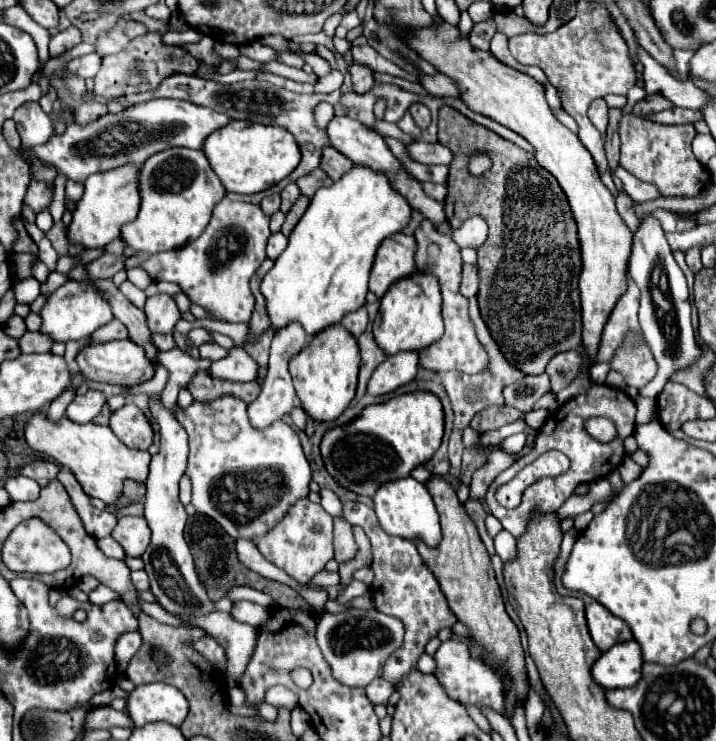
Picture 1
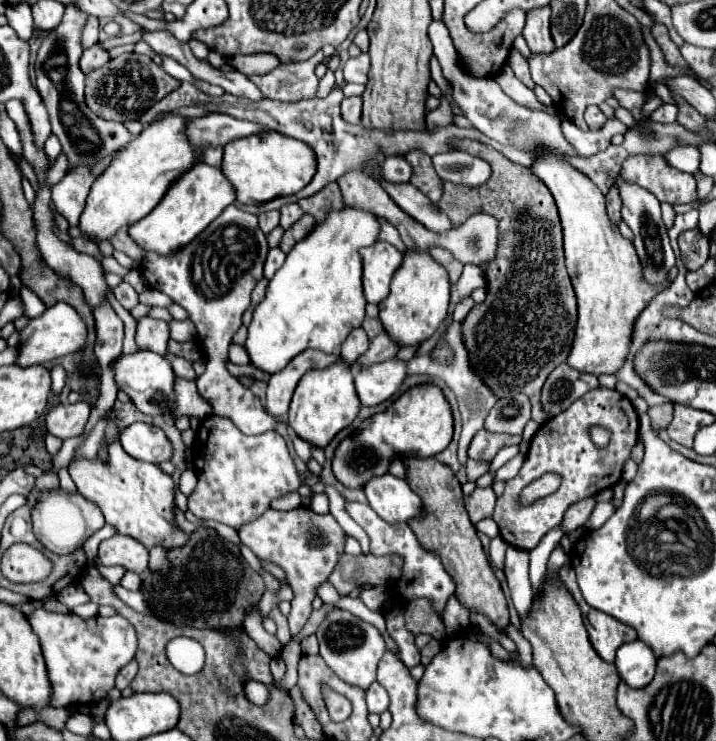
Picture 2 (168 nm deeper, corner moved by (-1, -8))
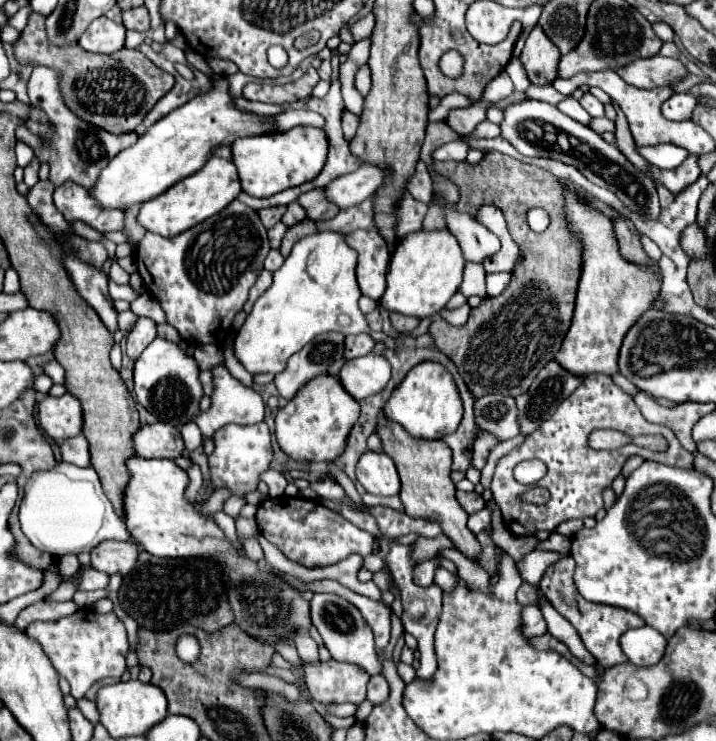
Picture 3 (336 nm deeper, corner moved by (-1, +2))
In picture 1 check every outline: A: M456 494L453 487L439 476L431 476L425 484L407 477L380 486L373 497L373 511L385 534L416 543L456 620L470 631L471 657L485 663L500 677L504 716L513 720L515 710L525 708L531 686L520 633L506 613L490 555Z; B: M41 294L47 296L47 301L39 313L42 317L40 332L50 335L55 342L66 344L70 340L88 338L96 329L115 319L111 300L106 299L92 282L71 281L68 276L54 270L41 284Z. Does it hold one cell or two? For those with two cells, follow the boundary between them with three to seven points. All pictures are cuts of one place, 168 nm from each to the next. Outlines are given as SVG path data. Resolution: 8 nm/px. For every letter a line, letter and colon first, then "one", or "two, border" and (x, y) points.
A: two, border (426, 483), (426, 488), (438, 513), (441, 538), (434, 549), (422, 541), (416, 543)
B: two, border (70, 281), (67, 280), (47, 296)

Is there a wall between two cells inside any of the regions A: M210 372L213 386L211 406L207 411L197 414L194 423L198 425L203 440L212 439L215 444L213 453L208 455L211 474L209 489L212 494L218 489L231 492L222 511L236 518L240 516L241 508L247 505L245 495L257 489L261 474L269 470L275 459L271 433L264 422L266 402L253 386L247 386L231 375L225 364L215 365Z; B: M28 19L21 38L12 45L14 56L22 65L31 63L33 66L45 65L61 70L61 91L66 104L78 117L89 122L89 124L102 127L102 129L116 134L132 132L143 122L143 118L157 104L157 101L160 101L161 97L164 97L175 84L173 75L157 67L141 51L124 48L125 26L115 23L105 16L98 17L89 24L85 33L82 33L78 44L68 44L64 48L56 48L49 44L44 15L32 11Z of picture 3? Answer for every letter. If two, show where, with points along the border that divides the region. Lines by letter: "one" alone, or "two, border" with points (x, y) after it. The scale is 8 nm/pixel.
A: two, border (263, 422), (243, 425), (236, 423), (224, 424), (211, 436), (212, 438)
B: two, border (78, 44), (90, 52), (107, 54), (124, 48)

